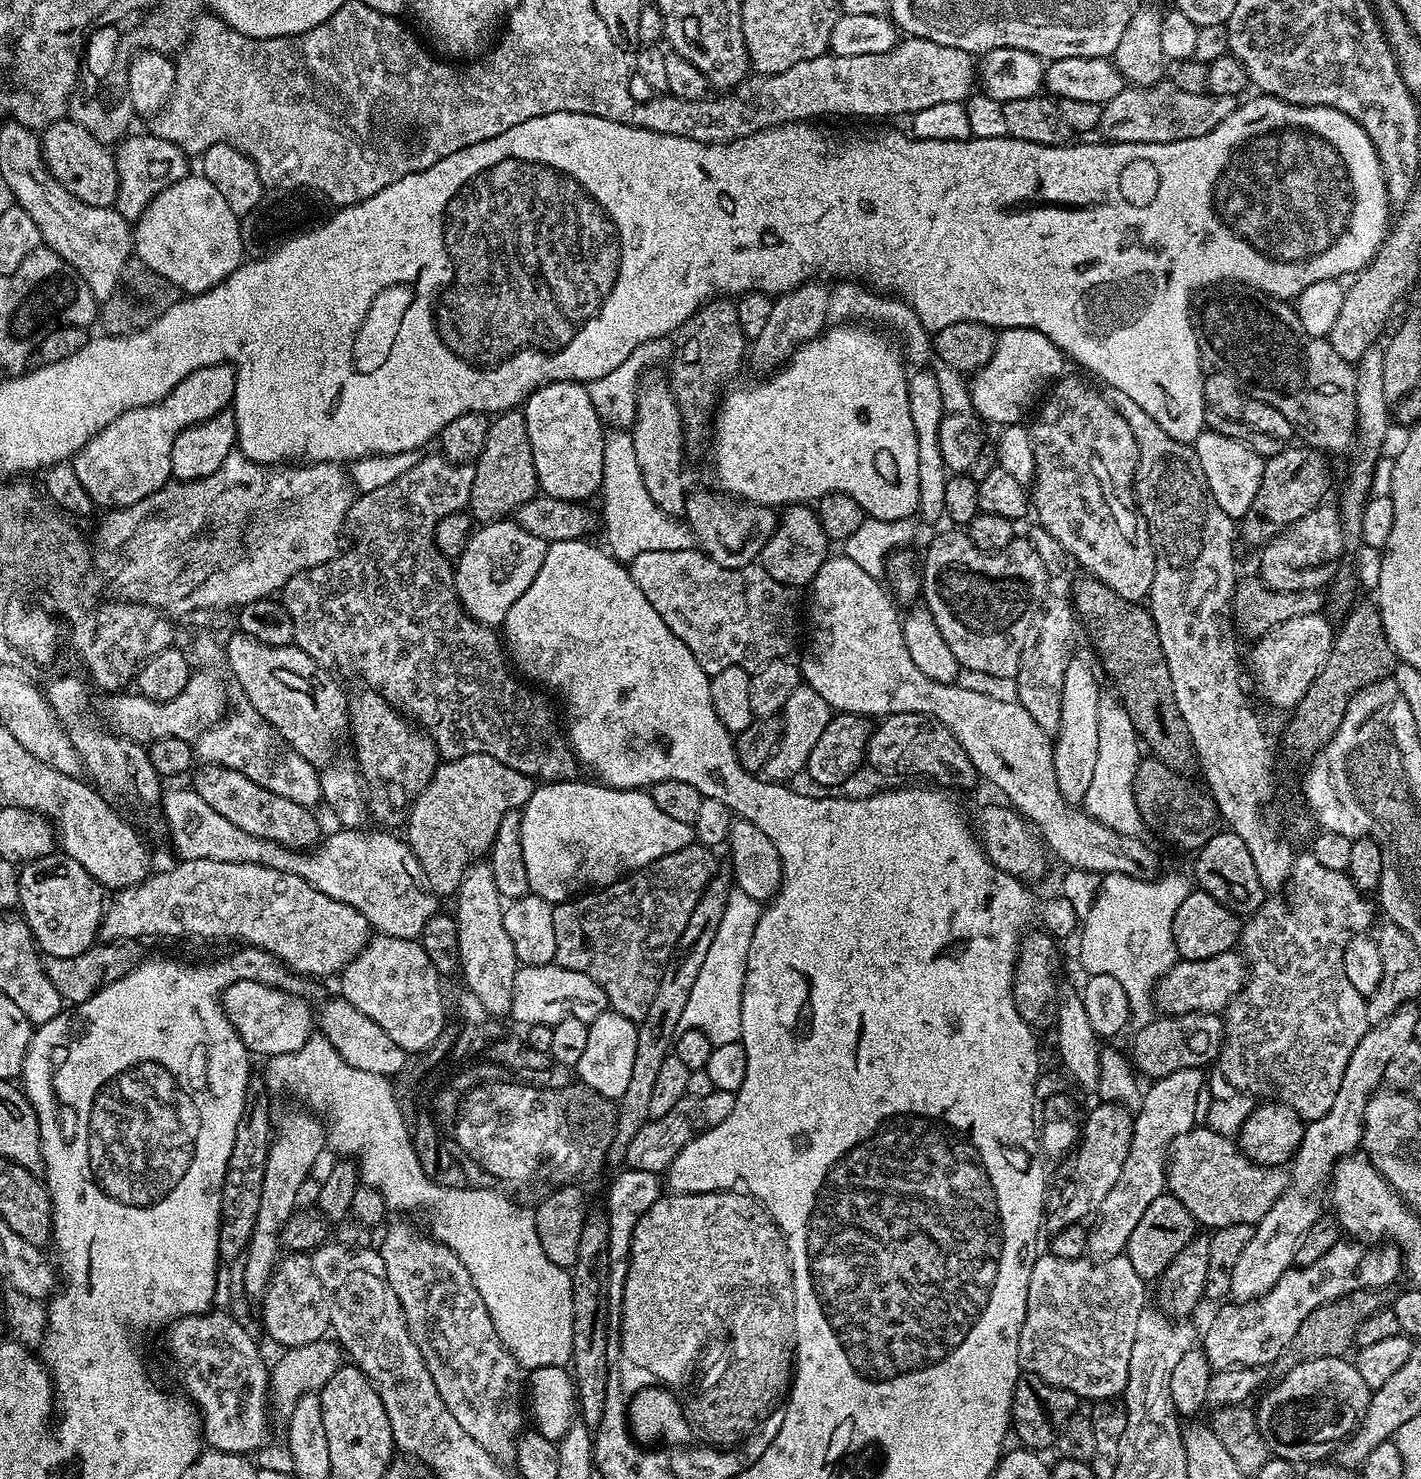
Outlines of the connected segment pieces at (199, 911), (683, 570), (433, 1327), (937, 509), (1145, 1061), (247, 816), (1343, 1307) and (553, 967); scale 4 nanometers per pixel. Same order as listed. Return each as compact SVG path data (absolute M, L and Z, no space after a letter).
M180 860L169 872L150 874L140 884L119 889L107 901L100 923L105 941L139 941L140 936L197 936L200 940L241 940L244 946L260 948L281 960L307 978L335 977L361 952L370 939L370 926L354 906L338 902L322 890L310 886L293 872L274 870L261 864L214 862L213 860Z
M654 550L654 552L638 554L627 565L627 569L634 578L634 586L638 586L638 590L642 590L642 594L646 594L646 602L650 602L650 606L654 606L654 610L658 610L658 614L662 614L662 622L666 622L666 626L670 626L672 633L678 638L682 638L682 642L686 642L686 646L690 646L690 650L700 659L702 670L709 678L718 675L727 667L755 670L772 660L779 660L789 655L788 651L791 650L792 643L796 640L796 604L792 601L793 593L785 584L774 582L774 578L770 578L770 574L766 574L766 570L760 567L759 563L748 564L745 568L727 568L718 566L718 562L714 562L700 550Z
M396 1224L385 1234L384 1241L381 1244L379 1241L378 1251L386 1266L386 1278L390 1286L394 1286L394 1294L398 1294L410 1338L414 1338L414 1346L418 1346L426 1362L426 1370L430 1370L430 1378L434 1378L434 1386L438 1386L438 1394L442 1394L442 1402L446 1402L446 1410L454 1414L458 1426L462 1426L462 1430L466 1430L466 1434L470 1434L470 1438L474 1438L474 1442L478 1442L478 1446L482 1446L482 1450L489 1452L495 1460L515 1461L516 1442L525 1427L524 1420L526 1424L520 1363L498 1338L494 1322L490 1322L486 1302L482 1302L482 1294L478 1294L466 1266L462 1266L460 1259L444 1244L425 1236L415 1236L408 1224Z
M919 368L909 375L907 405L910 406L910 418L914 424L915 438L918 439L918 516L926 523L934 524L945 519L946 482L949 475L939 444L939 428L945 411L942 406L942 394L939 393L937 374L933 369Z
M1187 1012L1181 1016L1164 1014L1146 1026L1136 1028L1134 1034L1130 1060L1135 1071L1147 1078L1159 1078L1174 1074L1174 1070L1203 1069L1204 1064L1211 1060L1213 1063L1224 1044L1224 1020L1215 1012Z
M205 764L200 768L193 773L194 780L190 782L193 791L238 829L297 850L308 850L319 843L322 831L320 832L320 824L311 809L258 786L233 768Z
M1374 1288L1354 1290L1336 1300L1330 1300L1328 1303L1318 1306L1318 1310L1306 1314L1306 1318L1302 1318L1302 1326L1298 1326L1298 1331L1294 1333L1294 1338L1290 1338L1290 1342L1282 1350L1282 1354L1278 1354L1274 1365L1275 1375L1284 1376L1290 1370L1294 1370L1294 1366L1314 1358L1344 1356L1347 1348L1356 1344L1356 1327L1362 1322L1366 1322L1366 1318L1370 1318L1370 1314L1379 1312L1381 1308L1385 1307L1384 1295L1383 1291Z
M551 963L542 966L525 964L517 967L514 986L512 987L511 1019L516 1019L521 1026L530 1024L554 1025L562 1022L562 1018L578 1018L591 1022L608 1008L608 999L598 986L586 974L578 974L578 970L566 970L561 964Z

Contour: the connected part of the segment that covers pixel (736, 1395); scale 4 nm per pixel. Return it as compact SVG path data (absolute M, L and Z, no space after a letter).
M717 1190L715 1192L677 1192L675 1194L664 1194L658 1202L654 1202L654 1206L650 1206L650 1210L646 1210L646 1214L640 1216L639 1222L634 1226L632 1231L632 1250L628 1254L628 1273L626 1274L626 1282L624 1283L624 1297L622 1298L622 1330L620 1331L620 1354L626 1361L629 1360L636 1368L641 1368L644 1372L649 1372L652 1376L657 1376L659 1383L665 1389L671 1390L678 1397L680 1404L686 1413L687 1419L691 1421L697 1428L704 1428L704 1432L708 1436L716 1436L719 1432L724 1432L727 1428L732 1428L732 1434L724 1432L718 1441L719 1447L724 1450L731 1449L746 1450L746 1446L732 1446L732 1444L749 1444L751 1446L756 1437L760 1436L763 1428L768 1426L768 1420L776 1416L778 1412L788 1409L788 1394L792 1391L792 1377L794 1375L794 1357L796 1355L796 1323L794 1322L794 1298L796 1291L792 1288L792 1265L788 1263L788 1250L784 1243L784 1235L780 1233L779 1226L772 1220L772 1216L768 1213L767 1208L750 1195L740 1190Z

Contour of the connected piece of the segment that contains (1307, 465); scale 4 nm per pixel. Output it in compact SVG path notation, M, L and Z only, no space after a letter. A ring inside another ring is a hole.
M1307 446L1301 448L1281 447L1278 454L1267 457L1264 462L1262 482L1258 494L1254 494L1252 508L1245 516L1239 517L1238 536L1248 544L1263 546L1278 530L1298 522L1322 504L1328 492L1328 464L1325 453ZM1273 524L1273 525L1272 525ZM1276 527L1276 528L1275 528Z

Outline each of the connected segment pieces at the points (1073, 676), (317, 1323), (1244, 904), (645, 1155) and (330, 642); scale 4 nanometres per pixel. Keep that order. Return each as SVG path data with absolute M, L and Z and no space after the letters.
M1073 658L1066 668L1061 697L1059 730L1053 741L1053 760L1061 796L1069 805L1081 805L1094 775L1098 758L1098 710L1102 693L1095 674L1080 658Z
M288 1252L276 1262L276 1269L262 1297L264 1328L267 1339L278 1342L284 1349L306 1346L325 1339L330 1332L330 1306L322 1290L322 1282L312 1269L311 1255Z
M1230 830L1217 831L1215 836L1199 848L1195 856L1194 880L1199 891L1210 894L1237 914L1253 914L1262 907L1266 901L1266 893L1258 878L1258 870L1254 870L1254 858L1250 858L1250 850L1246 850L1246 842L1242 842L1238 834Z
M715 1092L709 1094L707 1098L690 1098L684 1096L670 1114L662 1114L662 1118L657 1120L649 1119L644 1124L638 1134L628 1147L627 1167L634 1170L650 1170L657 1174L667 1173L669 1166L678 1158L678 1154L687 1146L691 1140L698 1138L706 1130L718 1126L718 1122L730 1115L730 1110L734 1110L736 1094L734 1092Z
M433 454L424 456L417 464L412 464L401 476L372 488L355 497L352 506L348 510L348 520L356 527L356 545L347 552L341 551L336 559L328 564L320 564L297 576L292 576L285 582L282 589L282 602L290 614L290 622L294 622L294 644L306 654L314 658L322 667L328 669L332 674L341 672L344 676L357 676L367 687L375 688L393 708L399 710L409 720L415 722L436 745L437 753L444 760L457 760L466 754L490 754L498 762L518 770L522 774L539 778L544 782L555 782L557 780L571 780L577 775L578 761L566 739L565 733L556 725L556 716L552 708L539 696L535 687L527 683L519 684L512 676L513 669L509 666L505 651L502 649L502 640L496 636L491 627L487 624L479 624L472 619L463 608L460 607L460 600L456 596L456 578L454 575L454 564L451 559L444 556L436 548L435 526L448 514L463 512L468 507L470 490L474 482L474 467L472 464L455 464L444 456Z

